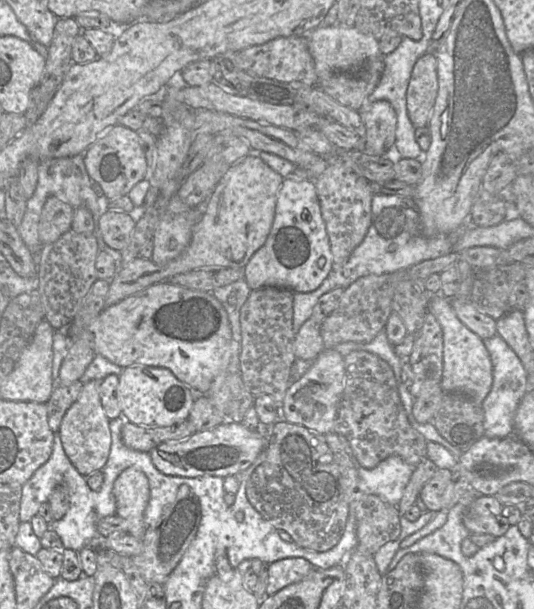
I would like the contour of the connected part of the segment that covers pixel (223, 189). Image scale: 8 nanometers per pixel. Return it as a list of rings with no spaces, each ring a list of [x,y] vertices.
[[[246,156],[231,165],[205,202],[202,215],[193,228],[190,243],[185,250],[164,264],[138,257],[126,266],[119,266],[121,268],[110,280],[105,307],[151,285],[170,281],[177,274],[197,268],[224,266],[244,270],[253,254],[267,240],[275,216],[278,192],[284,179],[258,157]]]

